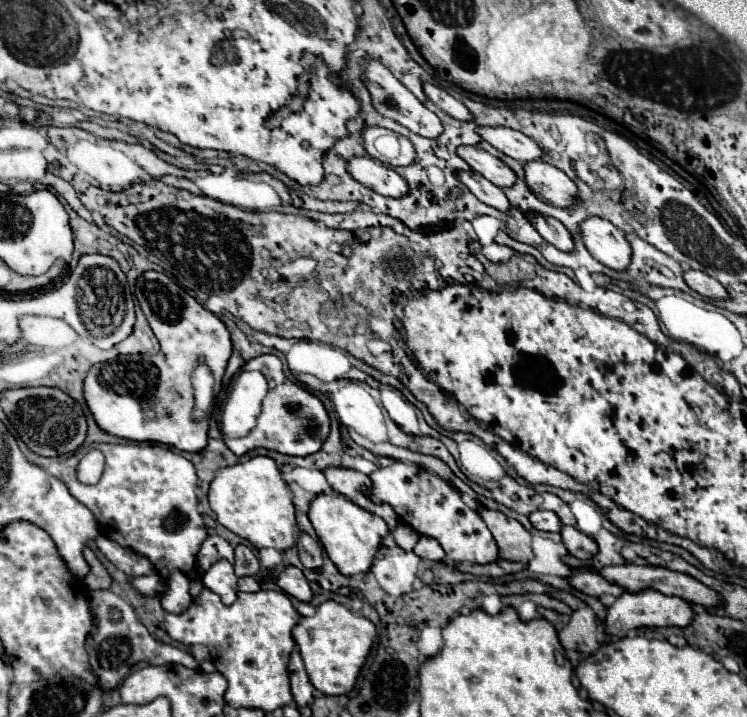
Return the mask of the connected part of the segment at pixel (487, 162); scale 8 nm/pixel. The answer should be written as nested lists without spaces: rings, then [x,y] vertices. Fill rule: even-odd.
[[[459,146],[455,150],[455,154],[459,158],[463,158],[471,170],[475,170],[477,174],[481,174],[483,178],[487,178],[489,182],[493,182],[499,188],[511,186],[515,182],[515,174],[511,168],[507,168],[499,158],[491,156],[489,152],[475,148],[475,146]]]

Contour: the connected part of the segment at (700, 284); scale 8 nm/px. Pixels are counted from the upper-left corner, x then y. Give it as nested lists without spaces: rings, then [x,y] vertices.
[[[693,268],[685,270],[685,272],[683,272],[683,280],[685,280],[685,284],[687,284],[691,290],[699,292],[699,294],[705,296],[705,298],[711,298],[711,300],[725,300],[725,298],[729,298],[727,290],[725,290],[715,278],[707,276],[707,274],[701,272],[701,270],[693,270]]]

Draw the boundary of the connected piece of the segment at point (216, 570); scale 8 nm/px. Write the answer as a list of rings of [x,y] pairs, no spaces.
[[[227,560],[215,562],[203,574],[203,586],[219,594],[223,604],[233,604],[237,598],[237,576],[233,572],[233,566]]]

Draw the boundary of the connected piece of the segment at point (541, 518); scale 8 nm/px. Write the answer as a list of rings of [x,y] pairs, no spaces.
[[[537,510],[529,516],[531,524],[541,530],[541,532],[559,532],[561,530],[561,522],[559,518],[553,514],[553,512],[547,512],[547,510]]]

